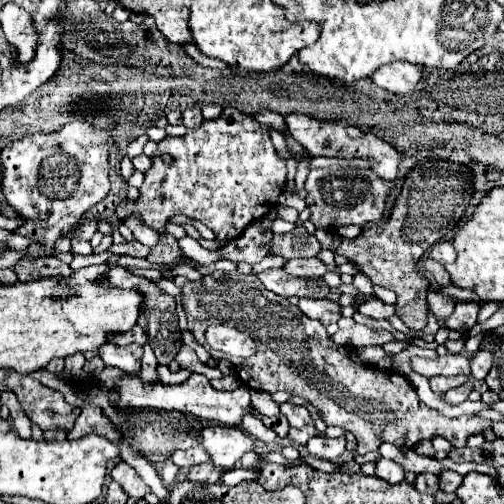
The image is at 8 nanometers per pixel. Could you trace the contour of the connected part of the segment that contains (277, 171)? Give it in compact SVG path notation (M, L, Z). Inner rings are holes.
M226 107L218 119L204 121L200 125L200 129L188 131L184 137L166 137L158 143L158 149L152 155L152 167L146 171L146 179L140 187L140 197L136 201L126 201L122 219L136 215L150 229L158 231L160 241L154 247L150 247L146 261L168 263L168 265L196 263L182 253L178 239L172 237L164 229L172 215L184 213L188 217L202 221L206 227L210 227L214 231L216 241L234 241L250 223L266 217L276 207L278 195L284 191L284 187L286 187L286 163L276 155L276 149L270 139L270 127L260 125L254 117L250 117L234 107ZM164 153L172 155L174 161L164 163L162 161Z

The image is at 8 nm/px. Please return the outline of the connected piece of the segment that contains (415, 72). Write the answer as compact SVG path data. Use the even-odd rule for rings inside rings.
M392 61L392 63L382 65L378 71L374 71L370 75L370 79L378 87L384 87L384 89L396 93L398 97L406 97L416 89L416 85L420 81L420 71L422 69L414 63Z

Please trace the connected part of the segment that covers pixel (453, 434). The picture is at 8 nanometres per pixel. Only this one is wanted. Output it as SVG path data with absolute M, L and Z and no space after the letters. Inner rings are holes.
M238 271L212 273L212 303L198 303L198 301L204 301L204 295L206 295L204 279L188 281L186 277L174 277L174 283L178 287L182 287L182 307L188 317L190 331L194 333L198 343L206 345L204 331L212 323L226 323L230 327L240 327L242 331L250 333L258 347L264 345L264 355L254 355L254 357L242 359L240 365L236 361L236 371L238 371L240 381L246 387L256 389L256 391L268 391L268 393L294 391L298 397L306 399L314 409L318 409L322 413L326 425L336 425L336 427L342 427L344 431L352 433L358 439L358 455L376 451L382 443L392 443L400 449L412 449L420 441L430 439L434 435L446 437L454 447L464 447L468 437L480 435L492 427L490 419L484 419L478 415L462 415L462 417L450 419L450 417L440 415L436 409L426 407L418 399L416 389L400 373L380 371L380 369L364 365L360 361L360 357L356 355L354 347L348 349L348 347L336 345L320 321L306 317L296 305L290 305L286 297L280 297L280 295L268 291L254 275L240 275Z

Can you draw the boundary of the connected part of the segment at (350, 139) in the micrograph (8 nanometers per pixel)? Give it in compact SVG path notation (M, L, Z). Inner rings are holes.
M286 115L286 123L290 127L290 135L294 137L296 143L300 143L304 147L306 153L310 153L312 157L338 157L338 159L368 159L370 161L370 169L384 181L396 181L396 173L398 173L398 163L400 163L400 153L386 143L384 139L372 135L372 133L362 133L360 129L348 125L346 121L318 121L314 117L308 115Z

